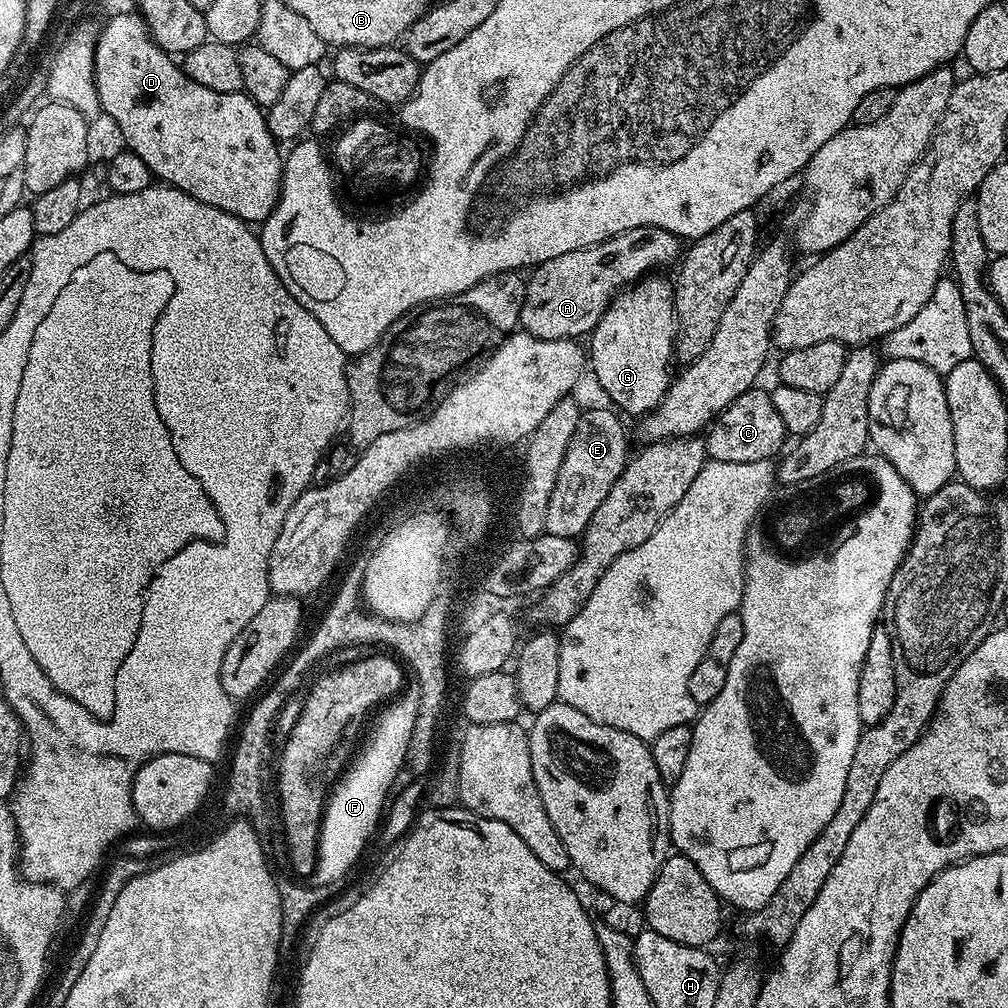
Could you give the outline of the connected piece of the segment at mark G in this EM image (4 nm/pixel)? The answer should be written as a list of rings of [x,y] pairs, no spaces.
[[[649,274],[635,284],[629,284],[624,291],[617,292],[602,318],[598,318],[598,326],[594,326],[590,334],[591,340],[590,372],[596,375],[594,380],[601,393],[607,399],[609,396],[613,400],[611,403],[621,413],[629,412],[633,418],[653,412],[658,402],[662,402],[662,398],[668,393],[668,385],[674,379],[671,364],[674,364],[676,347],[676,289],[673,281],[669,277],[667,280],[664,274]]]

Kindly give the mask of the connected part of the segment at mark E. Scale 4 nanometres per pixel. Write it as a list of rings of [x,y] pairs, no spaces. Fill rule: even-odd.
[[[592,406],[581,415],[578,426],[570,438],[570,446],[566,446],[566,454],[562,458],[562,466],[558,470],[558,478],[554,490],[550,494],[550,506],[546,506],[545,532],[554,534],[558,538],[580,538],[583,537],[586,526],[590,518],[594,516],[594,510],[602,506],[606,494],[610,494],[610,488],[622,474],[622,470],[627,466],[630,459],[628,452],[628,436],[624,433],[624,424],[619,420],[611,407]]]

